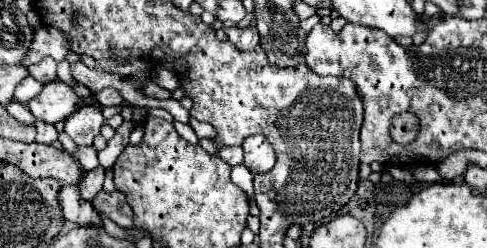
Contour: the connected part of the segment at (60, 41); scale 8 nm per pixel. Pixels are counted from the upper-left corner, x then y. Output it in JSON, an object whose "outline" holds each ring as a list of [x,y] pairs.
{"outline":[[[41,27],[35,33],[35,45],[33,45],[33,53],[29,53],[29,61],[25,61],[25,67],[41,61],[43,57],[53,57],[55,61],[63,61],[67,57],[67,53],[71,51],[71,43],[69,37],[55,27]]]}

